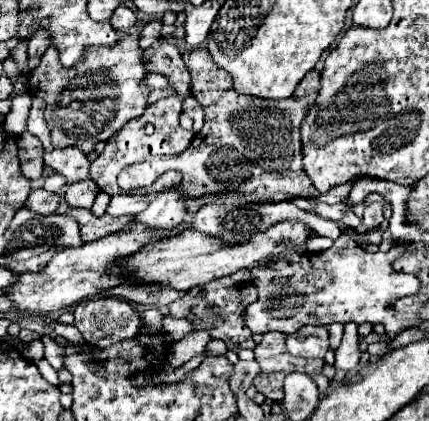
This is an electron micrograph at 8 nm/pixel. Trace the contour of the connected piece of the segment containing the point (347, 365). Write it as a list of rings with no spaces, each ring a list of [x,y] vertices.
[[[345,323],[343,341],[335,351],[335,371],[351,371],[359,363],[359,343],[357,343],[357,325]]]

